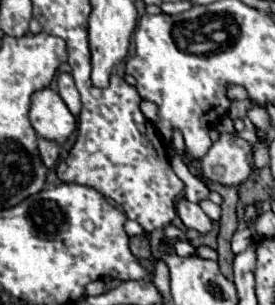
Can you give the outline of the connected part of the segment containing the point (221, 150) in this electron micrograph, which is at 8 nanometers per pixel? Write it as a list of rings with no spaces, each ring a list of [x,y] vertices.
[[[220,135],[202,159],[202,177],[210,183],[238,187],[250,175],[250,143],[236,135]]]

